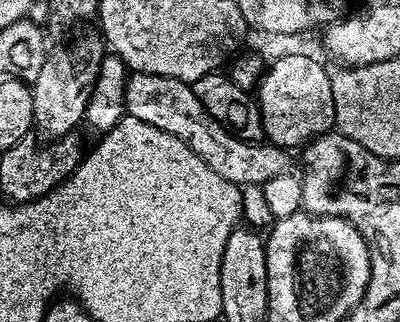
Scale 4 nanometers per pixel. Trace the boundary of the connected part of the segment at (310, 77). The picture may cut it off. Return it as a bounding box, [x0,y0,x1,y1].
[257,54,336,150]

